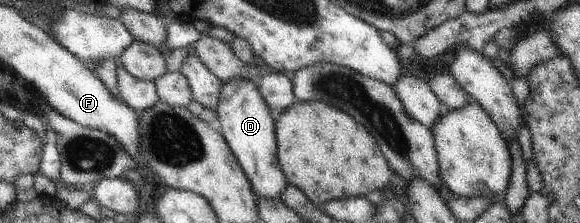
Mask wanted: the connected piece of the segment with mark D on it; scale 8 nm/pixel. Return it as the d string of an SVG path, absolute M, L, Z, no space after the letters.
M236 77L223 83L217 104L217 118L222 126L222 136L244 169L258 197L278 197L286 189L288 180L283 173L277 155L275 121L271 108L260 94L258 80Z

